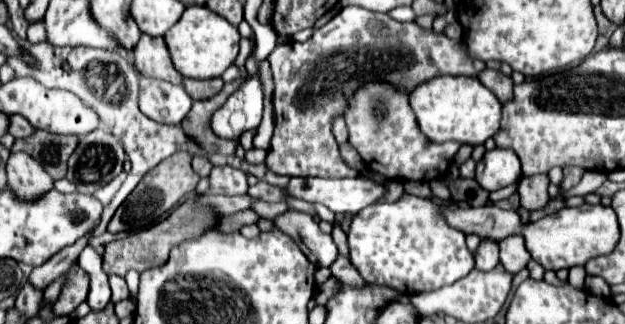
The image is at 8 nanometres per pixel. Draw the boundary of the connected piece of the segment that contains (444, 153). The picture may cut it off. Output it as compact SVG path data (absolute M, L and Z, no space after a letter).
M371 82L361 86L353 98L349 98L349 110L345 112L349 128L349 142L359 152L369 170L389 180L437 180L443 178L453 162L461 144L443 142L433 144L421 134L415 114L409 106L407 94L395 90L385 82Z

